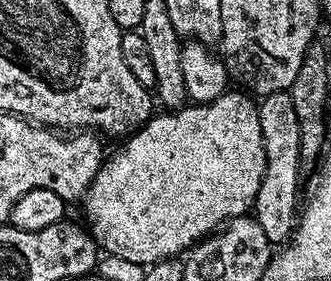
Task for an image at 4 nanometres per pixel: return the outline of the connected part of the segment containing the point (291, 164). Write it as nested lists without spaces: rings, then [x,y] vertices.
[[[287,91],[264,94],[257,105],[257,114],[259,131],[263,135],[265,170],[251,213],[256,217],[259,227],[263,227],[263,235],[267,235],[270,243],[285,243],[292,237],[299,215],[297,184],[301,181],[303,168],[299,151],[299,115],[295,115],[295,103],[291,103],[291,95]]]

